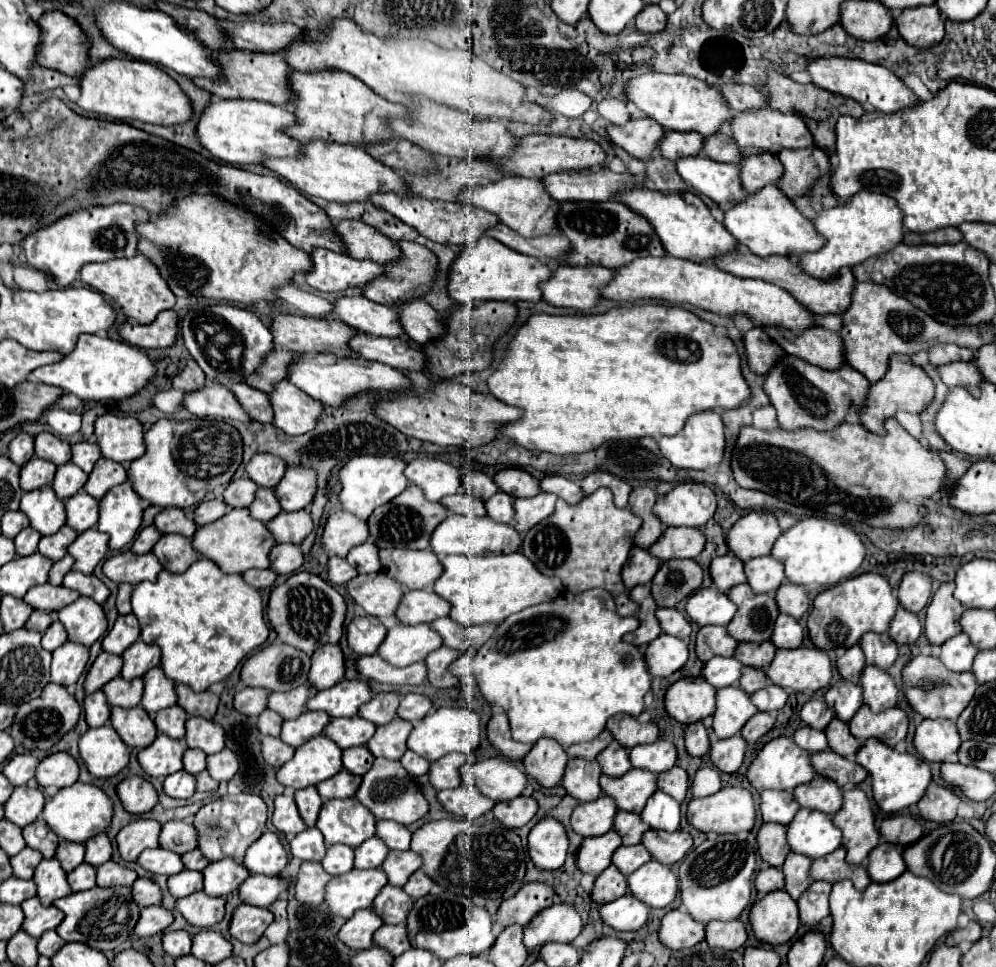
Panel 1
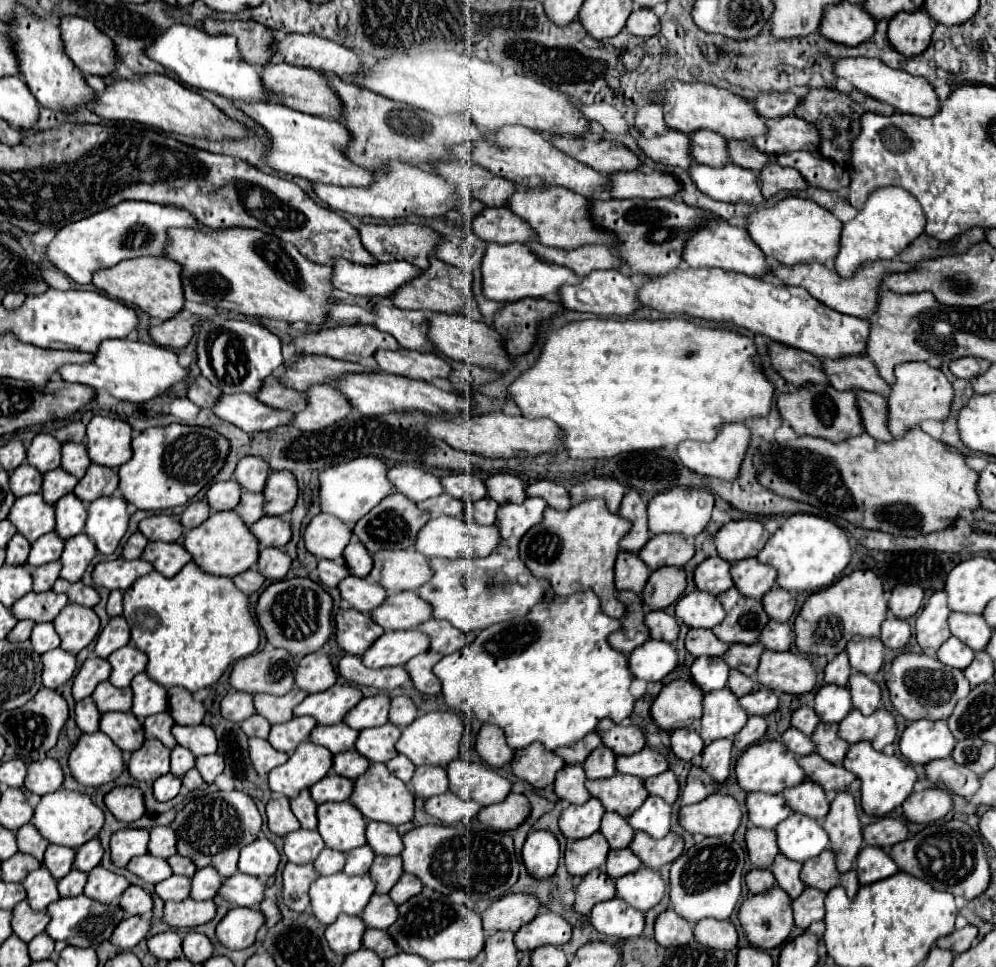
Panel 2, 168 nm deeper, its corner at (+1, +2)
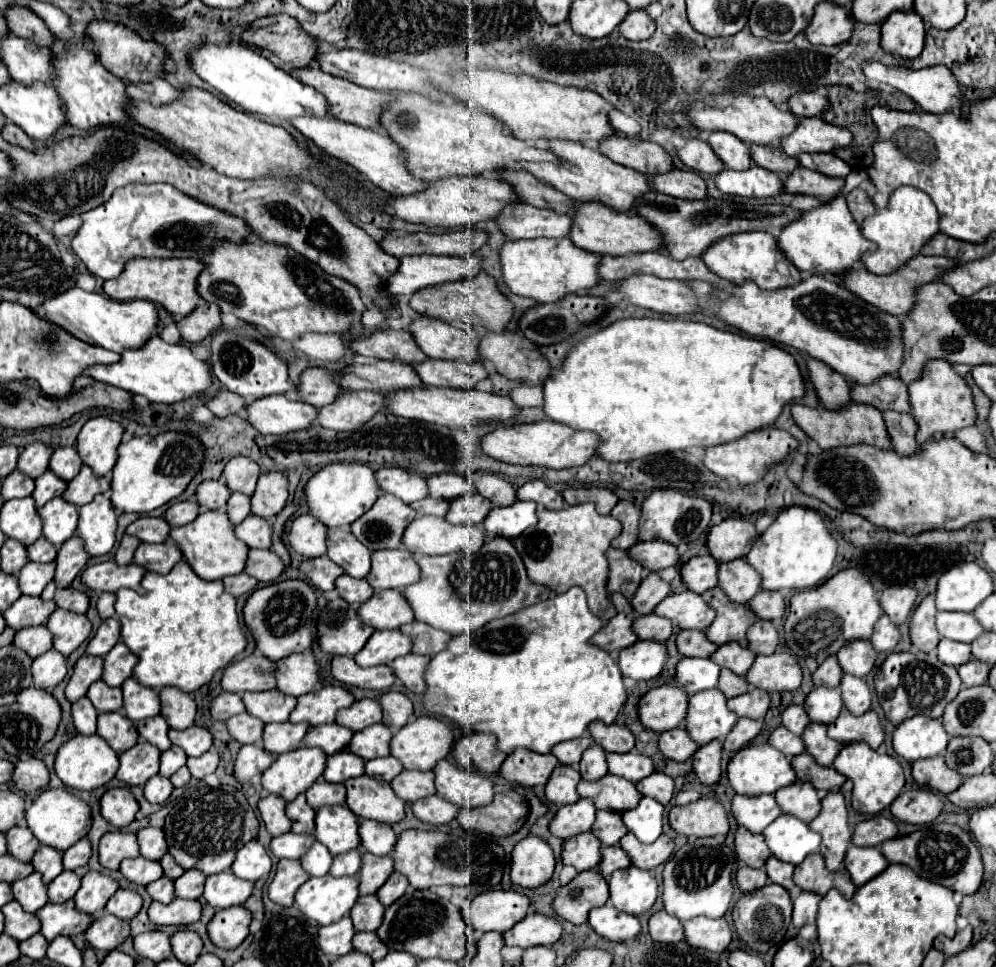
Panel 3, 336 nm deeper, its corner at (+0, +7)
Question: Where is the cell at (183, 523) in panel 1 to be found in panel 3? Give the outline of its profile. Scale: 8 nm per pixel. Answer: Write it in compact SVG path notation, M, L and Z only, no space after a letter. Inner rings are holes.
M150 516L138 518L126 528L126 534L138 538L140 542L148 542L148 544L164 542L168 538L168 532L170 532L170 526L164 518L150 518Z

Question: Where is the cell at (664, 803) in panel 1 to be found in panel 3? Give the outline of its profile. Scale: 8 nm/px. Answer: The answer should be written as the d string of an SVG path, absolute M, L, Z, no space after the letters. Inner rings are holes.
M644 796L636 808L622 814L622 822L640 842L650 844L662 834L662 814L664 806Z

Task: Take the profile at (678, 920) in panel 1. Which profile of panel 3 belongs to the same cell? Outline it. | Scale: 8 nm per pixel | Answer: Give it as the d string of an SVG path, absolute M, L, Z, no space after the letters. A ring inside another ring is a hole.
M664 910L650 916L648 930L650 930L652 940L662 942L662 944L674 944L674 942L680 942L684 938L682 922L676 920L676 916L666 914Z

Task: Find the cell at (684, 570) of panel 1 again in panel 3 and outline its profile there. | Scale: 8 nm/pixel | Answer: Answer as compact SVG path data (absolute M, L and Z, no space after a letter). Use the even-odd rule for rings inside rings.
M648 574L648 578L642 580L642 584L638 586L630 604L638 616L646 616L652 614L656 604L662 602L668 594L670 594L670 584L664 582L658 574Z

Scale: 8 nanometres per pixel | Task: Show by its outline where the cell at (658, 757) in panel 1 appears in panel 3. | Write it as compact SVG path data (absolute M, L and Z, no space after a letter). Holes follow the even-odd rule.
M630 750L626 754L608 754L606 760L608 760L608 772L610 774L622 776L630 782L638 782L638 780L642 780L654 772L652 760L648 756L636 752L636 750Z

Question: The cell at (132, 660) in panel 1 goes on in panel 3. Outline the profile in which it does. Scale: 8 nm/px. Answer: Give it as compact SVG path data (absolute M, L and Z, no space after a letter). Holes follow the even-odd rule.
M118 642L106 656L104 656L104 672L102 680L108 686L122 686L124 680L132 676L132 670L136 666L136 656L126 648L126 644Z

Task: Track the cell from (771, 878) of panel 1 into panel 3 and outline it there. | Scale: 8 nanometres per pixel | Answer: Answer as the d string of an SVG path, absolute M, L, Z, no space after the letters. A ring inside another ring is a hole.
M742 866L736 872L736 884L746 894L746 892L752 892L752 890L758 890L758 888L766 886L768 884L768 876L766 876L764 870L754 870L754 868Z

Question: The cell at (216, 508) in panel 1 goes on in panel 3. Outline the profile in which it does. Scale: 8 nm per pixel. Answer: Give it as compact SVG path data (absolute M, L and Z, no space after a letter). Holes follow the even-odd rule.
M186 500L186 502L172 504L172 506L166 510L164 520L166 520L170 526L184 526L184 524L192 522L196 516L198 516L198 504L196 504L196 500Z

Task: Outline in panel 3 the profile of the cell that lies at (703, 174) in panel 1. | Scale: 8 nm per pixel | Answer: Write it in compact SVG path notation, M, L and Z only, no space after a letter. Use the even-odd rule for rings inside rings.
M752 166L744 172L724 170L714 176L720 192L744 198L774 198L782 192L782 178L776 172Z

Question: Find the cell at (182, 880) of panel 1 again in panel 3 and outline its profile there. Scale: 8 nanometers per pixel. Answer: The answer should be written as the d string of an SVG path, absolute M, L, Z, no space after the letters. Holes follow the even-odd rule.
M166 876L158 878L156 882L150 882L150 884L146 886L146 890L148 890L150 898L152 898L152 900L156 900L156 902L168 904L168 902L172 902L172 900L174 900L174 892L172 892L172 880L168 880Z

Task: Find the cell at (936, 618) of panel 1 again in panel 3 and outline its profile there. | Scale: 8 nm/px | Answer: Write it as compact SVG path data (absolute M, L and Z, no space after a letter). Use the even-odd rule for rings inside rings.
M934 594L926 596L914 610L910 620L910 640L914 650L920 652L936 650L940 642L940 634L936 632L936 612L938 610L934 604Z

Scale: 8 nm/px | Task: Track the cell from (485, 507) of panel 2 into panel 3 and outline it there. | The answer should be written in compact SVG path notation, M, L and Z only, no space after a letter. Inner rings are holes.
M466 494L450 502L448 514L444 516L450 524L466 524L466 526L478 526L482 524L484 516L492 510L492 502L484 500L480 494Z

